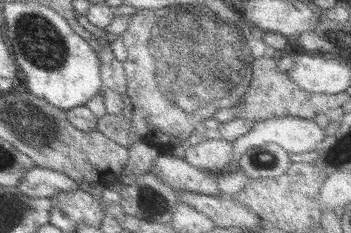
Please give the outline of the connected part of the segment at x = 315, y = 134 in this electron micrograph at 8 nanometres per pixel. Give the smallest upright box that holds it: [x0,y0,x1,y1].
[231,117,326,161]

